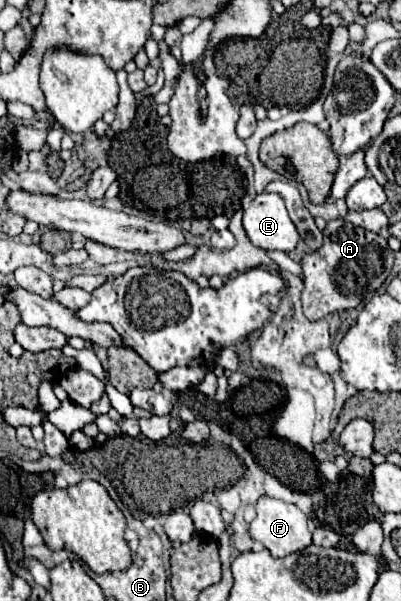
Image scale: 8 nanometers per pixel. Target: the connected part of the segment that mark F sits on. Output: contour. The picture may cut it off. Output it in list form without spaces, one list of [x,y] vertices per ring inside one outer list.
[[[263,496],[257,500],[255,510],[257,510],[257,516],[249,524],[249,534],[253,540],[261,542],[275,558],[289,556],[289,554],[299,552],[311,544],[311,532],[307,528],[307,516],[295,504],[287,504],[287,502]]]

